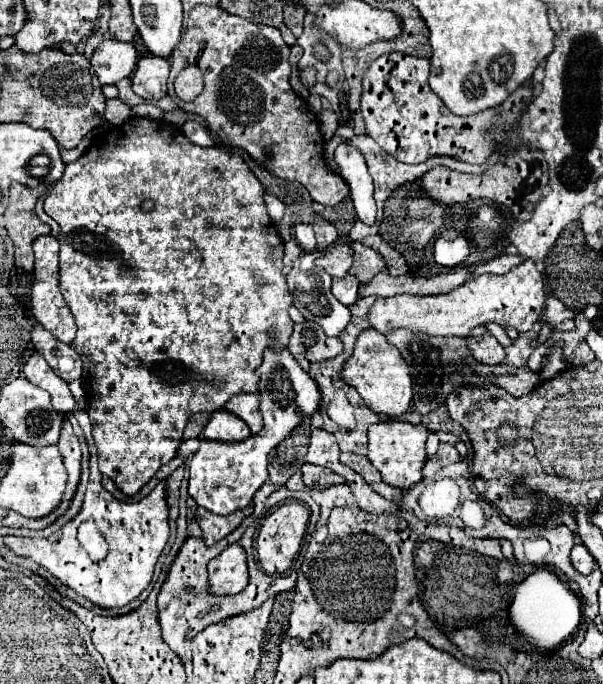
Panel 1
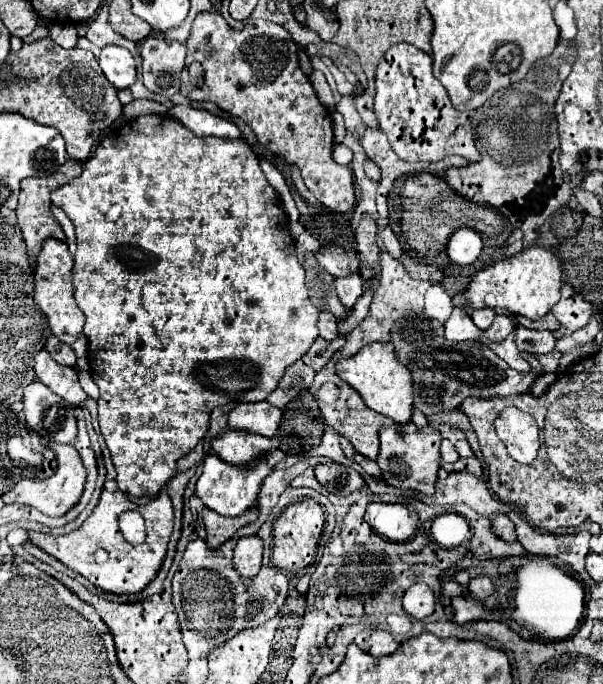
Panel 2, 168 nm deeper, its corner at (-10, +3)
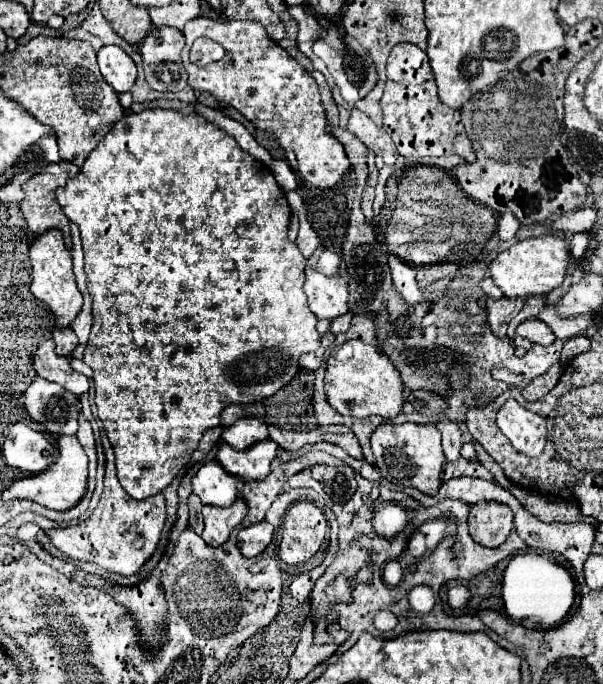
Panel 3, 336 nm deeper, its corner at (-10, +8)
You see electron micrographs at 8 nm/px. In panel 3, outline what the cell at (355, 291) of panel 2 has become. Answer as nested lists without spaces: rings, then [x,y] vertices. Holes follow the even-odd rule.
[[[319,247],[307,260],[305,267],[305,295],[309,299],[309,309],[319,319],[335,319],[343,313],[347,313],[347,297],[349,297],[349,275],[346,271],[346,263],[340,264],[340,272],[335,277],[327,277],[319,271],[315,271],[316,263],[325,247]]]

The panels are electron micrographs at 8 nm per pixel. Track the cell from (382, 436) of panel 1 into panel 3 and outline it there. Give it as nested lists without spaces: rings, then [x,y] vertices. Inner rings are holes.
[[[383,423],[371,435],[371,449],[375,455],[375,467],[381,471],[383,479],[389,483],[415,487],[425,495],[437,495],[441,487],[441,473],[445,455],[441,449],[441,435],[435,425],[417,425],[417,423]]]

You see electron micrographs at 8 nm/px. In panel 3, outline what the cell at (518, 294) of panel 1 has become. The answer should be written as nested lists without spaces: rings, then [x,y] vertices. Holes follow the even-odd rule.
[[[541,235],[541,237],[519,241],[509,249],[501,251],[491,261],[491,277],[503,289],[505,297],[545,295],[547,291],[563,283],[567,265],[569,265],[569,241],[555,235]]]

